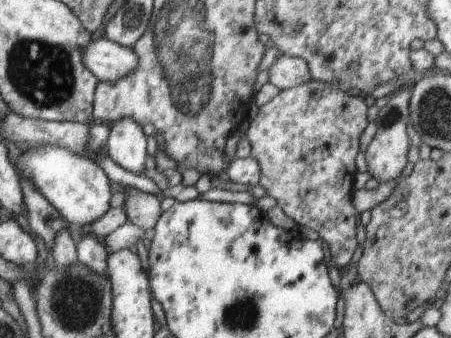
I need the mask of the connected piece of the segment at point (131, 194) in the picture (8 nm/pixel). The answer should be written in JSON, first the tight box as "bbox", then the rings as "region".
{"bbox":[113,184,160,235],"region":[[[119,184],[113,186],[113,191],[123,190],[124,200],[121,208],[124,210],[126,221],[143,228],[151,235],[155,222],[160,216],[160,201],[155,195],[145,194],[136,188]]]}

